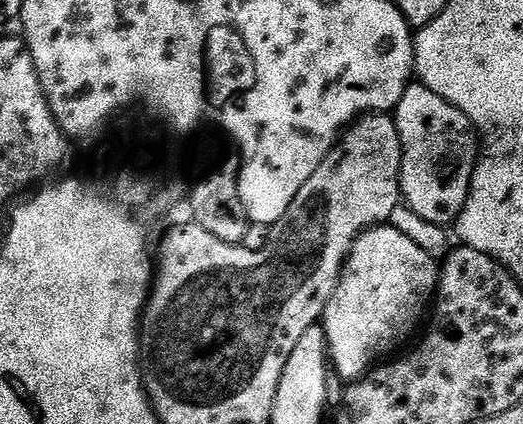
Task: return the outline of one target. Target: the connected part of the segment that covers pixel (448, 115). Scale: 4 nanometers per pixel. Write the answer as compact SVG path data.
M421 85L407 87L392 115L402 146L402 199L426 223L446 227L464 209L480 147L470 119L444 97Z

